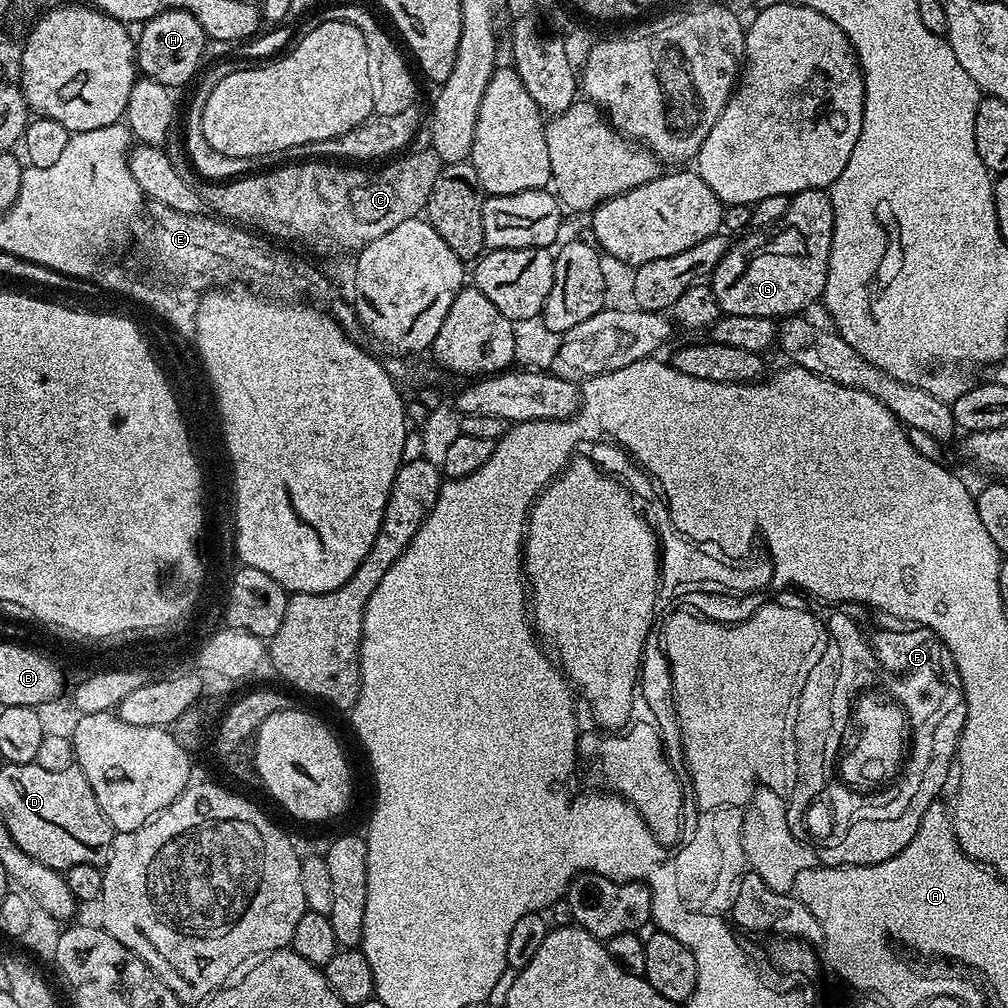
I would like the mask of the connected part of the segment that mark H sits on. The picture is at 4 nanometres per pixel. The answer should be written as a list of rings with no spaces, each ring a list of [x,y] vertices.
[[[174,10],[172,12],[163,12],[158,14],[153,20],[147,21],[139,29],[138,39],[136,40],[136,58],[139,71],[143,73],[149,80],[157,80],[162,82],[170,89],[179,89],[179,84],[184,84],[196,72],[196,67],[200,64],[200,59],[204,56],[204,44],[206,45],[206,37],[204,30],[198,18],[194,18],[194,14],[183,12],[182,10]]]

